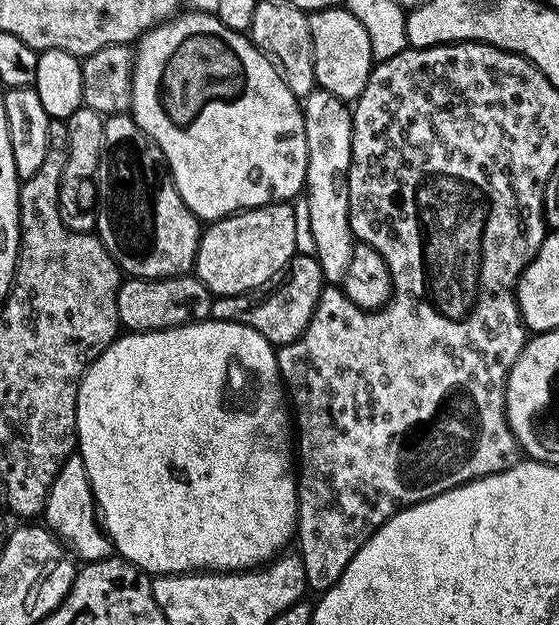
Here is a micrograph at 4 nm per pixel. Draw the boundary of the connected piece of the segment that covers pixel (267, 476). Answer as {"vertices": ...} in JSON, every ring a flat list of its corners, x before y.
{"vertices":[[212,317,199,322,188,323,182,327,172,327,162,331,139,331,125,333,94,361,85,371,81,379,79,393,77,394,77,451,81,456,83,465,87,469,89,484,93,490,93,497,99,512,103,530,113,545,113,550,120,558,134,563,136,567,148,573,150,576,159,575,183,575,195,571,248,571,254,567,262,566,274,558,278,553,284,552,285,547,294,538,297,530,297,471,295,470,295,447,291,442,291,411,287,406,287,392,281,381,281,370,277,367,277,353,272,343,268,343,262,335,255,333,242,323,224,323]]}

